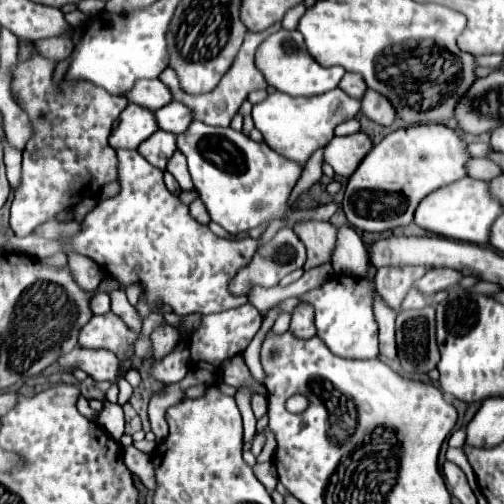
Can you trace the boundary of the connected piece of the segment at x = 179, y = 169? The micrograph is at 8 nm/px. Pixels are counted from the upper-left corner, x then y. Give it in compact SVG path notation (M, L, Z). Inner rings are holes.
M175 151L173 159L167 165L167 171L177 179L177 183L181 185L181 191L193 191L193 183L191 183L187 163L185 163L185 157L181 155L181 151Z

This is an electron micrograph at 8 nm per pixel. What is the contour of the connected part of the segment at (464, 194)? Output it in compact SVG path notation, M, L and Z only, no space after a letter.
M463 177L459 179L459 183L451 183L427 195L415 211L415 223L431 233L437 233L449 239L469 241L475 245L487 245L489 235L491 235L491 225L495 223L499 215L503 215L503 205L491 195L489 183Z

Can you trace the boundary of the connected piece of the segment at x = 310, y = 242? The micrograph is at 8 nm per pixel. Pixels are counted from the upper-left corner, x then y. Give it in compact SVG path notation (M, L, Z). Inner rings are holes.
M299 221L293 225L295 235L307 249L307 261L303 269L311 269L331 259L337 229L329 221Z

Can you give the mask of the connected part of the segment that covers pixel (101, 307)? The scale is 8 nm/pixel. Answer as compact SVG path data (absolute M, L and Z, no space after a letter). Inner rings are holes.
M97 293L97 295L93 297L93 305L95 305L93 313L95 313L95 315L107 313L107 311L111 309L111 303L109 303L109 301L111 301L111 299L109 299L109 295L107 293Z

